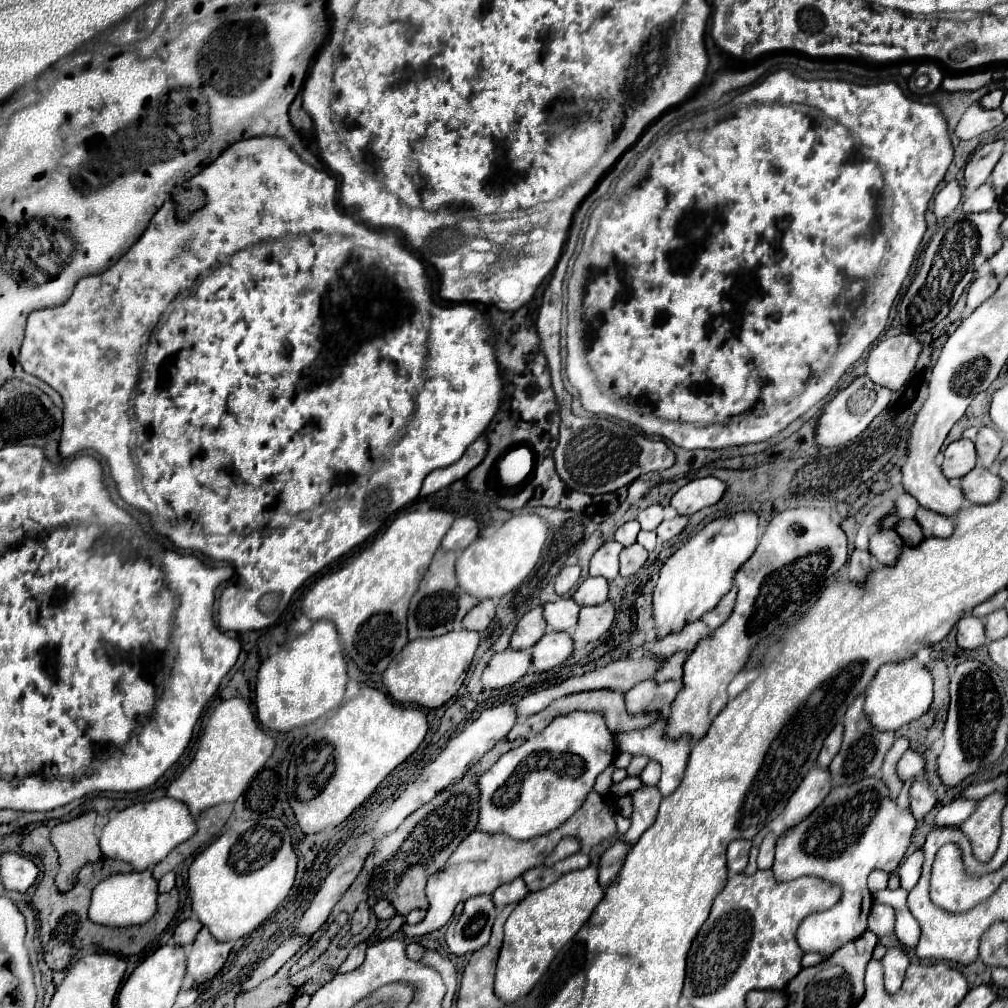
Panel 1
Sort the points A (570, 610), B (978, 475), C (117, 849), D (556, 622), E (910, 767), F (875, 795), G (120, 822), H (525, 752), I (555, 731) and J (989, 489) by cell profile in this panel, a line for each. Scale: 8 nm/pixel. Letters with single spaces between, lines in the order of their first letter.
A D
B J
C G
E
F
H I

